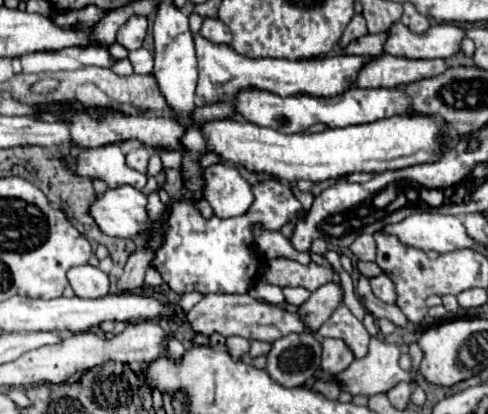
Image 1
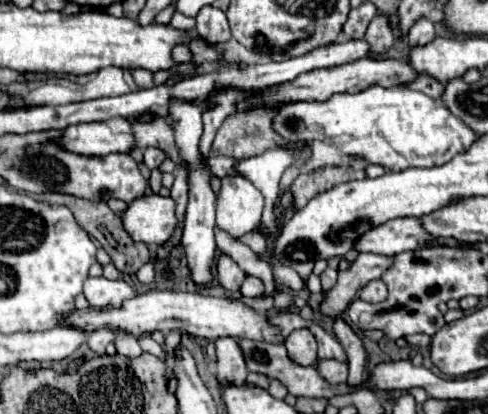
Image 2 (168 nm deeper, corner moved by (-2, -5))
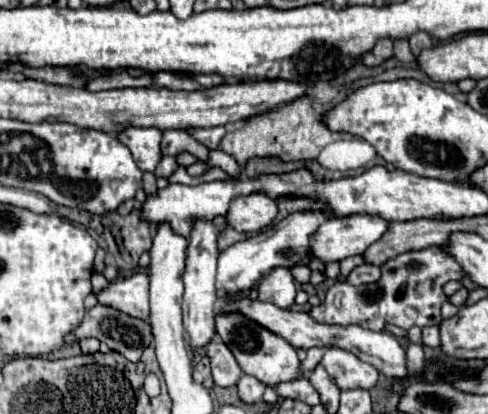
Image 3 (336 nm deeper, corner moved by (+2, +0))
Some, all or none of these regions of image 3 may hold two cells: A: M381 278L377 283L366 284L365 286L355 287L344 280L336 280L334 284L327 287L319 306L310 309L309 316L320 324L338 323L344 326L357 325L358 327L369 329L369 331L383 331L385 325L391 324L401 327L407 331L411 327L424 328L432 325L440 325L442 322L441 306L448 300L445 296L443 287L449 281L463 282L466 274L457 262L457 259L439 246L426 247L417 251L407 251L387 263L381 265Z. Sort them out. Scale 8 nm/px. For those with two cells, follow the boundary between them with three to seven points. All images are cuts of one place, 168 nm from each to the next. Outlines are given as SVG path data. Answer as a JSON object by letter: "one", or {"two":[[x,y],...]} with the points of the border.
{"A":"one"}

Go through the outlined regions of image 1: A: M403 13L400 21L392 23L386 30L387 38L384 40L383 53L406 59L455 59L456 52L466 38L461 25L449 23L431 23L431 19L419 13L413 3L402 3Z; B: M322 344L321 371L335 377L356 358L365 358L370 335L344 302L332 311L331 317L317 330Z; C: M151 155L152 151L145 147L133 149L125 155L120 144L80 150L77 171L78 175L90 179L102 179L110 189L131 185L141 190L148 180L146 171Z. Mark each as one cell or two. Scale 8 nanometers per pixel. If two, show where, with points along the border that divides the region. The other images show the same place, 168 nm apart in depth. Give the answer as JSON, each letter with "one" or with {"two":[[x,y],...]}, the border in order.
{"A":{"two":[[399,21],[415,32],[422,32],[431,23]]},"B":{"two":[[321,339],[323,337],[340,338],[350,348],[355,358]]},"C":{"two":[[125,155],[124,160],[131,168],[145,173]]}}

